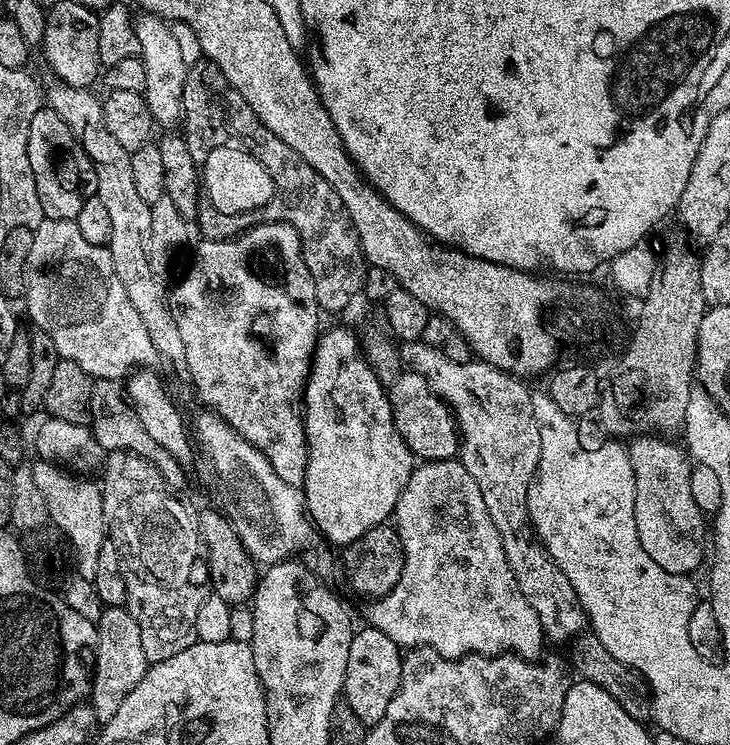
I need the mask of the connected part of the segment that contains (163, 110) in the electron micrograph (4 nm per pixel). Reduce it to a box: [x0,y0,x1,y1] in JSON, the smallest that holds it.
[134,14,189,130]

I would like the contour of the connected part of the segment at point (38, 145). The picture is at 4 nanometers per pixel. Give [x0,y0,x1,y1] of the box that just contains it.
[28,106,96,220]

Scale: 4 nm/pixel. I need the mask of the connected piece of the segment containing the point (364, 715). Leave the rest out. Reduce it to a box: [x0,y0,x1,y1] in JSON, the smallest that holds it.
[343,626,404,726]

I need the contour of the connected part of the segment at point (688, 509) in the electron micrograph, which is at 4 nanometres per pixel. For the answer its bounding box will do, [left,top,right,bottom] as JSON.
[628,436,708,576]

